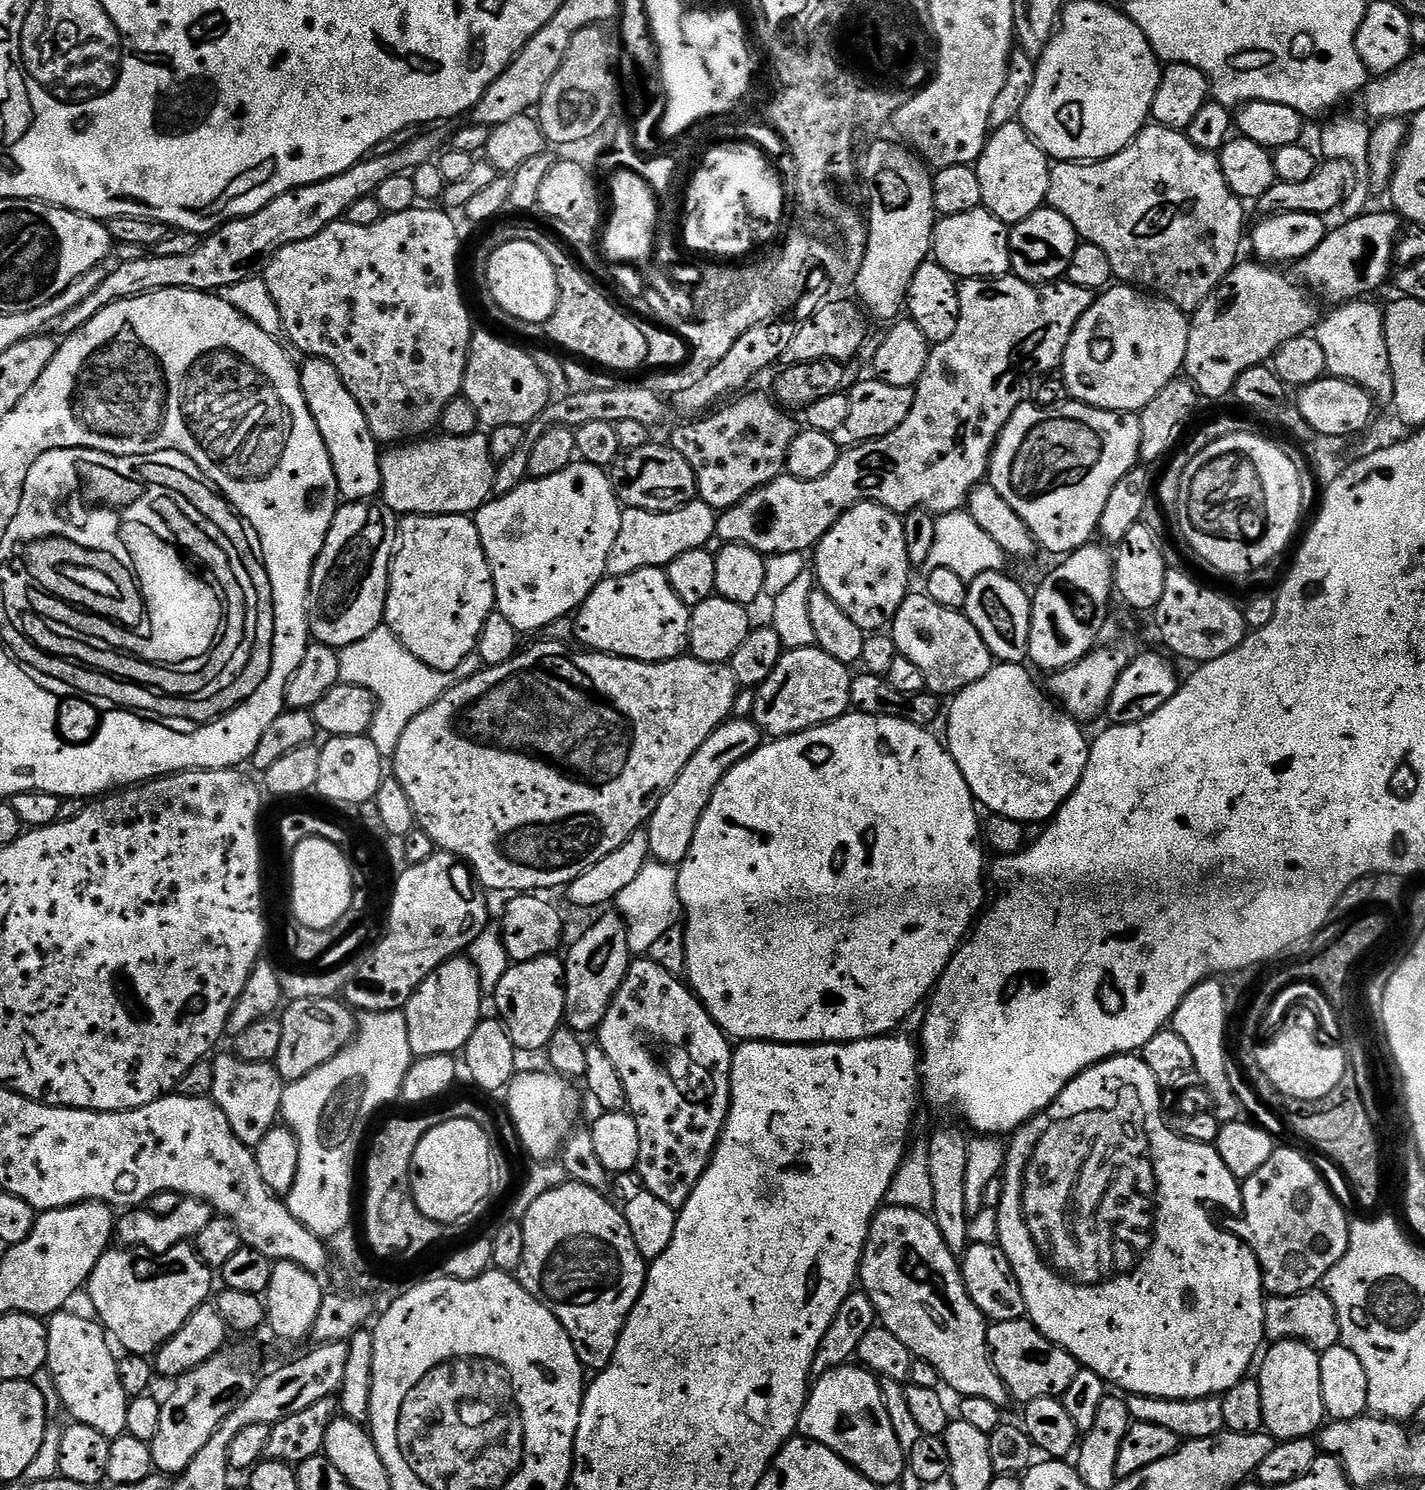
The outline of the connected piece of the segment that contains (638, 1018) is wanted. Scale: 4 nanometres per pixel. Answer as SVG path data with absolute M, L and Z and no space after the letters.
M636 958L629 963L626 978L614 994L614 998L610 1002L610 1010L606 1010L606 1018L599 1026L598 1043L602 1050L606 1050L610 1062L614 1062L614 1067L622 1077L622 1086L626 1086L626 1098L628 1099L627 1111L634 1118L634 1122L638 1122L638 1162L634 1170L641 1175L644 1191L654 1194L654 1198L662 1198L662 1202L666 1202L666 1206L679 1210L688 1201L694 1186L707 1170L708 1163L712 1161L716 1143L724 1133L724 1124L728 1121L728 1106L732 1103L733 1045L730 1043L729 1037L724 1035L724 1031L714 1023L712 1016L706 1011L691 987L680 976L672 976L658 962L649 958Z

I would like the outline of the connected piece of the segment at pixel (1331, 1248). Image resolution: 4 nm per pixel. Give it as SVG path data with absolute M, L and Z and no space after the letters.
M1277 1147L1270 1162L1249 1176L1242 1184L1244 1207L1244 1232L1252 1251L1252 1258L1260 1267L1260 1282L1265 1293L1274 1296L1296 1296L1300 1292L1311 1292L1323 1281L1324 1275L1336 1265L1348 1249L1350 1219L1334 1193L1328 1189L1320 1172L1300 1152L1292 1148Z

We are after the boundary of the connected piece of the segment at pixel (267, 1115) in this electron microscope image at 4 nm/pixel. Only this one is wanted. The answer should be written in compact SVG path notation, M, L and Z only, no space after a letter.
M235 1054L215 1057L214 1090L211 1100L226 1114L226 1122L230 1122L230 1130L248 1148L256 1149L258 1142L270 1134L272 1128L277 1127L281 1119L282 1098L286 1081L278 1074L275 1063L246 1062Z

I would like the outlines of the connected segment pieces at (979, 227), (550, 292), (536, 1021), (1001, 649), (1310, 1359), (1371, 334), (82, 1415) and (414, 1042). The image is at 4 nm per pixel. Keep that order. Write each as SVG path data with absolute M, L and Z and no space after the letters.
M983 206L970 210L966 214L946 216L937 219L936 229L932 231L932 256L935 263L941 264L951 276L961 281L1007 276L1012 270L1009 231L1009 225L1003 224L996 215Z
M528 240L506 242L498 246L494 254L490 254L485 268L488 268L484 272L488 279L488 292L506 315L513 316L524 324L547 324L558 306L558 278L550 258L546 258L538 246Z
M553 954L530 962L512 964L494 993L495 1015L504 1023L514 1046L521 1053L543 1053L554 1030L564 1024L564 960Z
M987 572L970 581L968 597L962 609L968 621L982 634L982 642L997 661L1006 664L1024 664L1028 660L1030 618L1032 602L1027 592L1016 580L1004 572Z
M1277 1340L1271 1347L1268 1353L1263 1353L1264 1361L1263 1356L1259 1361L1264 1428L1276 1442L1315 1437L1326 1420L1320 1353L1301 1340Z
M1361 298L1333 307L1332 313L1315 325L1314 335L1326 354L1327 375L1354 382L1368 391L1377 405L1388 406L1394 398L1394 374L1390 370L1390 354L1386 354L1384 314L1381 305L1370 301Z
M68 1311L54 1312L47 1321L46 1369L53 1376L63 1411L68 1411L75 1423L90 1426L90 1430L98 1430L98 1434L111 1442L125 1435L128 1430L126 1410L130 1398L126 1390L122 1390L122 1382L118 1382L118 1356L112 1353L113 1345L103 1324Z
M453 958L438 966L438 970L421 982L402 1009L413 1057L452 1056L459 1053L466 1042L470 1042L470 1034L474 1034L480 1024L483 998L480 975L471 959Z

